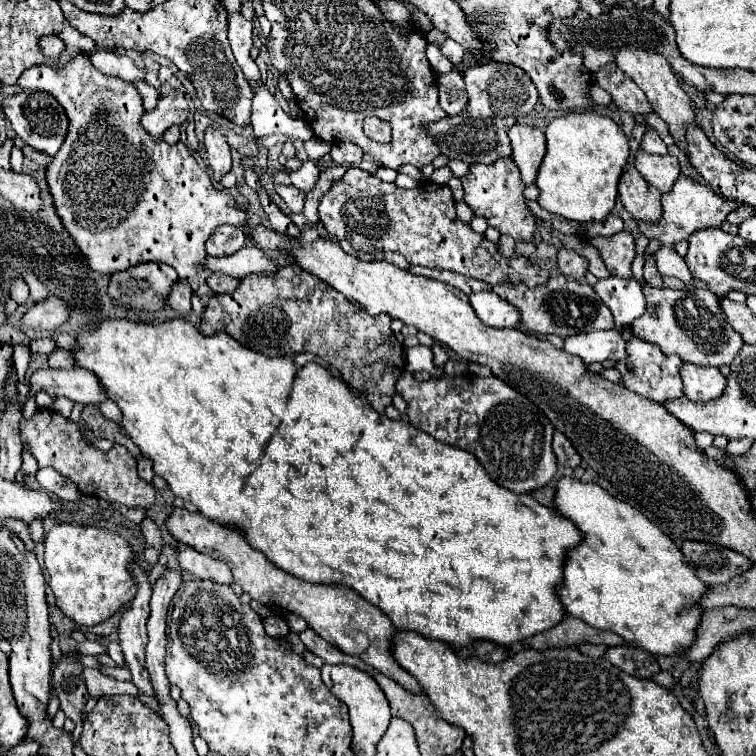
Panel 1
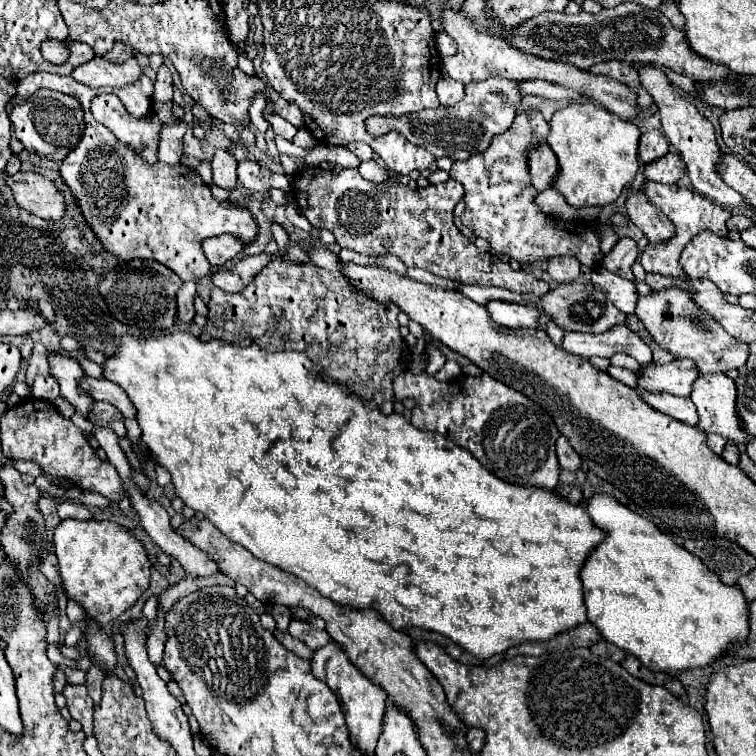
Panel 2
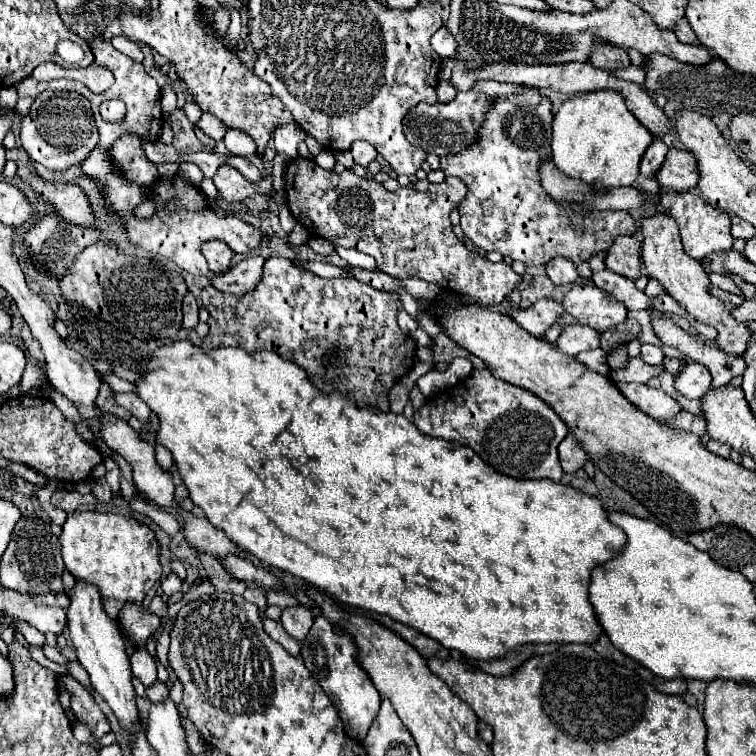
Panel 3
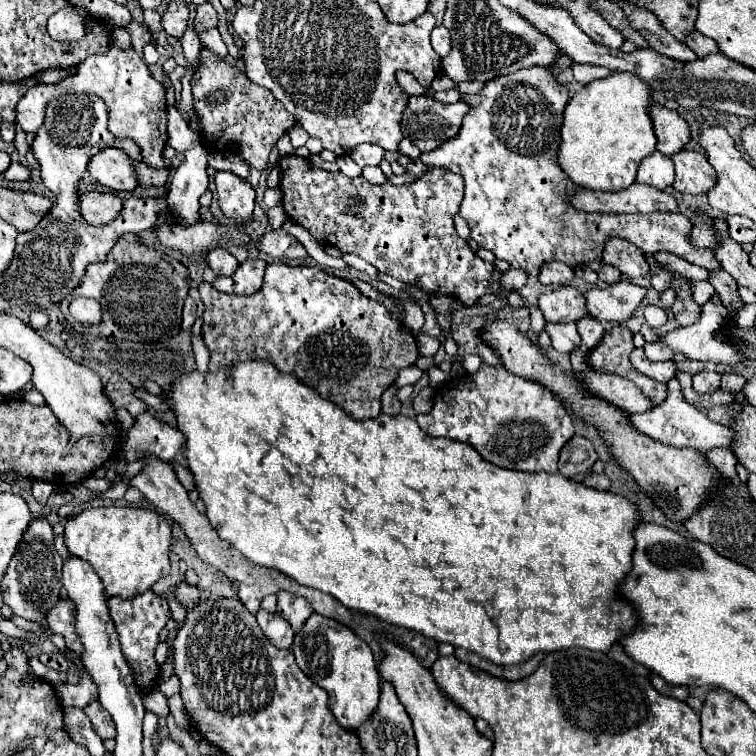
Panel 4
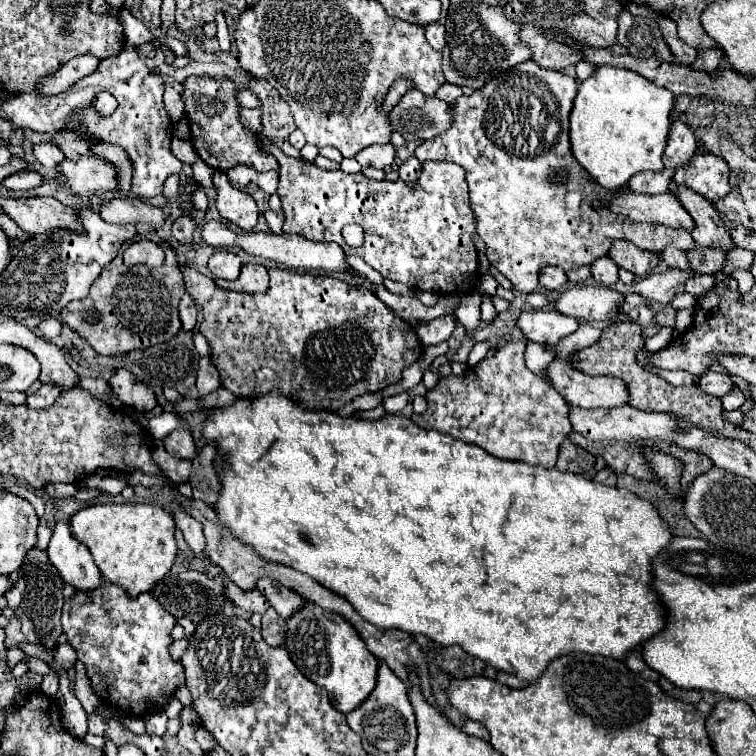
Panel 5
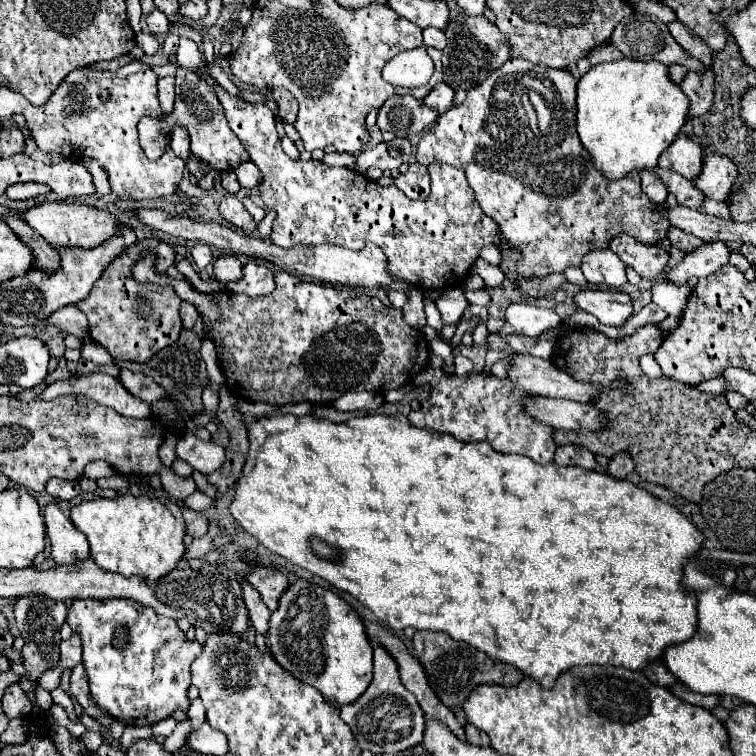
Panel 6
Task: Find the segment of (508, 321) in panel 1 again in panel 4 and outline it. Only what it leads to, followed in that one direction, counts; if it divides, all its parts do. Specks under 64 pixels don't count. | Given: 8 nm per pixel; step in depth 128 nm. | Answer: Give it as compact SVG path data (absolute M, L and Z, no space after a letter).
M562 286L542 294L538 306L546 322L578 322L588 316L588 308L584 308L584 292L572 286Z

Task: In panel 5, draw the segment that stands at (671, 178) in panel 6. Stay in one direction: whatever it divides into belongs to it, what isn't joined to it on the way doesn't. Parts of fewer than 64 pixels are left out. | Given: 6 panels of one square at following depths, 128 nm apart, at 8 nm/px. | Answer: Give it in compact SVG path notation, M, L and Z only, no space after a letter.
M678 186L676 198L680 200L680 204L690 212L690 216L696 222L696 228L692 232L692 238L700 244L700 246L714 246L720 244L720 248L724 252L728 252L730 248L734 248L732 238L726 232L724 222L720 220L718 212L712 208L712 204L700 196L698 192Z

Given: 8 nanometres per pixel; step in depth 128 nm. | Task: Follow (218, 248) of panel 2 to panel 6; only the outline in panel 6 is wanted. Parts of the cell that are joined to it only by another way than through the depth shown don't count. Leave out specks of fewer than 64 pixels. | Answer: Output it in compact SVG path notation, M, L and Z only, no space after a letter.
M220 256L214 260L214 278L222 284L230 280L240 280L242 276L242 262L234 260L232 256Z

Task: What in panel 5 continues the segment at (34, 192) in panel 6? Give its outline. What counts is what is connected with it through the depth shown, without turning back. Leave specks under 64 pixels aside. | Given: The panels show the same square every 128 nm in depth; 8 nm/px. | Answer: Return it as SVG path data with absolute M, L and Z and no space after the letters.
M22 170L22 172L16 172L12 176L8 176L4 180L4 186L8 190L32 190L32 188L38 188L42 186L42 176L38 172L28 172L28 170Z

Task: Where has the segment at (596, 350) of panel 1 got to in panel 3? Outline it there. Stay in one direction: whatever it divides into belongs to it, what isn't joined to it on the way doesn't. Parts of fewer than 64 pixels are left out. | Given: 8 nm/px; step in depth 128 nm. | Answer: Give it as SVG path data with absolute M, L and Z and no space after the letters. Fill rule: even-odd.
M584 324L564 326L556 340L556 346L560 348L560 352L564 352L568 356L576 356L578 352L598 348L598 344L600 344L600 334ZM642 344L642 360L650 366L656 366L656 364L662 364L664 360L664 352L660 346L654 346L654 344Z

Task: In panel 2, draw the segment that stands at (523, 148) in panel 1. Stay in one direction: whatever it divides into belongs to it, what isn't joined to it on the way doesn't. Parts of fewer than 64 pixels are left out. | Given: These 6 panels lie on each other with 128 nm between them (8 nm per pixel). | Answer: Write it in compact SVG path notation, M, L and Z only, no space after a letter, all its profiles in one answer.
M548 144L536 148L528 154L528 166L530 166L530 176L532 176L532 186L538 192L552 188L552 184L558 176L558 160Z

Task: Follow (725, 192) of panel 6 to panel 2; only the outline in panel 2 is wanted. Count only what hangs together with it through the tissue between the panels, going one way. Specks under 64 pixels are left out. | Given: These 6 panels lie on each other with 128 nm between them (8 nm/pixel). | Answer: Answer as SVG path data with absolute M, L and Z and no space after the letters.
M666 154L664 158L650 162L644 170L648 180L662 182L662 184L678 184L678 180L686 174L684 160L680 160L680 154Z

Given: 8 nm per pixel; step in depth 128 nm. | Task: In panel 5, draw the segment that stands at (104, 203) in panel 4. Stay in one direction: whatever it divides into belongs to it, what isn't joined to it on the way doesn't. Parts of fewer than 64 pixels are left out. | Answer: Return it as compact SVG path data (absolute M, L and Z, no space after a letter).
M114 198L108 204L102 204L100 216L110 224L148 224L150 228L162 228L162 224L166 222L162 208L150 206L140 198Z

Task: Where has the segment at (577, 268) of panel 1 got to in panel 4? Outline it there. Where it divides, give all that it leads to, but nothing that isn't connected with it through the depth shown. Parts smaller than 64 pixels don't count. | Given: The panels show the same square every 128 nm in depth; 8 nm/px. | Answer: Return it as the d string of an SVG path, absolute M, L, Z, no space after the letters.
M548 262L544 264L544 268L540 270L540 282L548 288L558 288L568 284L574 278L574 270L562 262Z

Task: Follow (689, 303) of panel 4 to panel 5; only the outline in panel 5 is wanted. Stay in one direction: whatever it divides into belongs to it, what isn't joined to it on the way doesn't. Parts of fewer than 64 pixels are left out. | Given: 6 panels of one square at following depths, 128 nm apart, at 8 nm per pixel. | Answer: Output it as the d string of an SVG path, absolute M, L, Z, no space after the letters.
M668 306L668 308L664 308L662 312L658 312L658 314L654 316L654 320L656 320L660 326L672 326L672 324L674 324L674 314L676 314L676 308Z

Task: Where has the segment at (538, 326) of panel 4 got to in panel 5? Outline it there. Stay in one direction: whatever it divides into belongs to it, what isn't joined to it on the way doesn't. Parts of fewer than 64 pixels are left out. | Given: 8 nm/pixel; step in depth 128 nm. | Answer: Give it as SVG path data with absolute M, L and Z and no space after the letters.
M526 338L508 342L498 348L494 356L484 358L462 376L440 376L436 388L426 392L426 412L412 414L412 422L420 428L434 428L438 432L454 436L456 440L478 444L482 450L502 460L520 460L528 464L540 464L544 468L554 468L558 446L572 432L568 420L568 404L542 376L536 376L524 366L524 346Z

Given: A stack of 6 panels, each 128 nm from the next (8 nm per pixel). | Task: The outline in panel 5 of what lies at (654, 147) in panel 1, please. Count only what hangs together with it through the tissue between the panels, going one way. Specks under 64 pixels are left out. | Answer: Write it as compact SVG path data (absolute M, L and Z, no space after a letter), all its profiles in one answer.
M674 170L640 172L640 174L632 176L628 186L640 194L664 194L664 192L668 192L668 182L672 176L674 176Z

